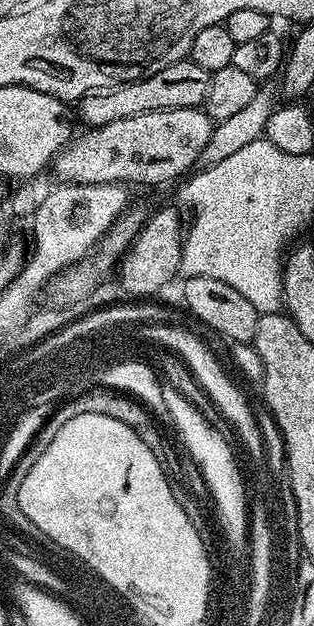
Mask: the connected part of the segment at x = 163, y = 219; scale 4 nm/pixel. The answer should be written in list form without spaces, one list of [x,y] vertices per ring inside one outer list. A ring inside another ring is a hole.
[[[161,207],[146,218],[145,226],[133,240],[128,251],[121,256],[116,268],[117,291],[121,295],[153,295],[161,291],[181,269],[181,245],[183,242],[183,219],[173,207]]]

